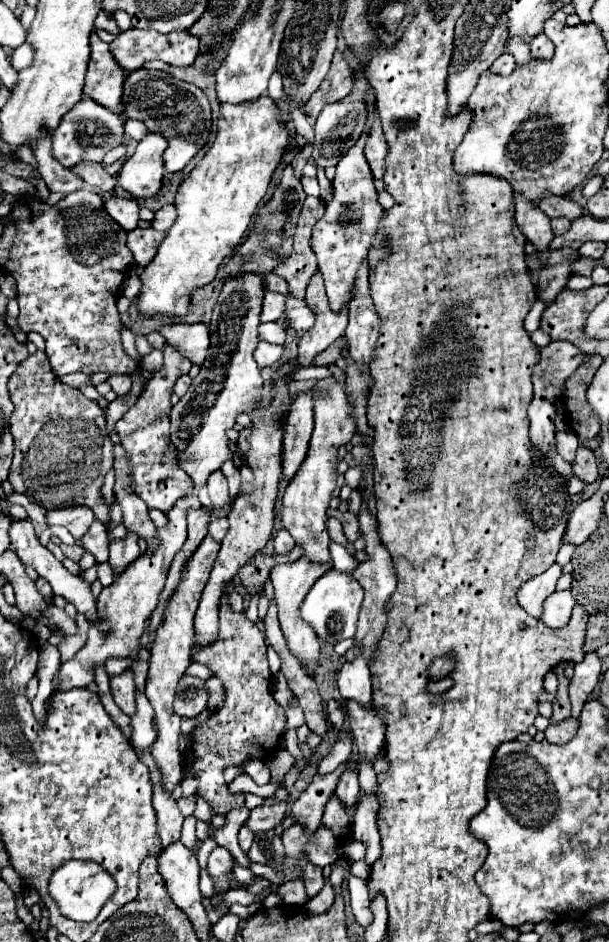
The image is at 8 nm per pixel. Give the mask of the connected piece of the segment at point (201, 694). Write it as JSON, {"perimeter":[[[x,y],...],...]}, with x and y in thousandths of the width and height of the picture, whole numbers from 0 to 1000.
{"perimeter":[[[299,718],[292,726],[289,745],[286,745],[286,756],[292,760],[319,762],[338,752],[338,743],[342,743],[342,737],[335,730],[335,722],[319,718]]]}

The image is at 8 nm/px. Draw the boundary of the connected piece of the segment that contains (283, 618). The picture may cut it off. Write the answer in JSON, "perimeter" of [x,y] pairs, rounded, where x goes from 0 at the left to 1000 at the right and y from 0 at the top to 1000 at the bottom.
{"perimeter":[[[493,592],[493,594],[476,597],[476,599],[453,599],[447,603],[447,607],[443,607],[443,616],[450,620],[450,631],[453,631],[453,639],[456,639],[456,658],[460,658],[463,673],[466,673],[466,677],[473,682],[473,690],[493,703],[496,711],[506,718],[516,718],[516,713],[522,709],[525,682],[522,682],[522,675],[516,673],[516,669],[509,669],[509,665],[502,665],[502,660],[493,658],[489,643],[493,643],[496,635],[506,631],[512,618],[522,616],[532,607],[535,607],[535,601],[516,601],[516,599],[502,597],[502,592]]]}

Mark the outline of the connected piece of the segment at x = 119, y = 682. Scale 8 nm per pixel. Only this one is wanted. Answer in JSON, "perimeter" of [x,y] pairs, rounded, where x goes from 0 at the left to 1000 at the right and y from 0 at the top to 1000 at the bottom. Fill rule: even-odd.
{"perimeter":[[[210,709],[200,715],[190,715],[181,720],[181,732],[187,739],[187,745],[204,758],[220,758],[223,747],[223,730],[220,730],[220,713]]]}

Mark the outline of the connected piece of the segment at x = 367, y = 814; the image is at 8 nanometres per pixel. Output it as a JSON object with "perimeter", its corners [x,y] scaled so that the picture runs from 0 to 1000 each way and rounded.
{"perimeter":[[[591,843],[591,856],[588,856],[588,864],[581,866],[581,885],[578,887],[588,894],[601,896],[598,915],[604,919],[611,919],[627,907],[624,885],[617,879],[617,864],[621,864],[621,851],[614,851],[614,847],[601,847],[601,843]]]}

